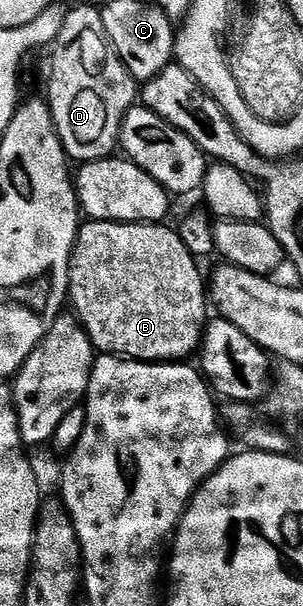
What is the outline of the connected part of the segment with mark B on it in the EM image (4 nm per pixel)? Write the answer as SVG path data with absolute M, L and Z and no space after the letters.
M87 220L78 230L78 243L70 259L70 291L68 294L72 312L78 322L86 328L95 350L99 354L111 357L124 357L131 361L148 361L151 363L182 363L190 356L199 352L202 343L202 331L206 327L208 314L206 314L206 301L208 305L208 285L202 281L202 273L198 270L199 262L190 253L188 247L181 241L177 228L166 223L127 223L125 221L92 221Z

